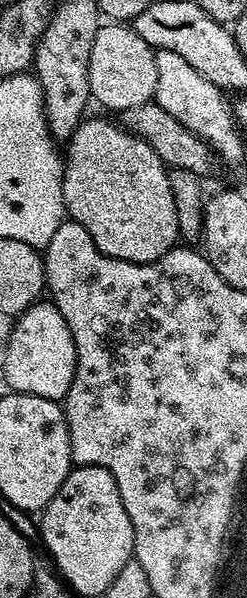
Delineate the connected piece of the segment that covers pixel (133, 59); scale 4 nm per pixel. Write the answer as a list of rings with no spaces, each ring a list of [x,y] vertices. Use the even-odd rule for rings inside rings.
[[[109,22],[98,27],[95,46],[91,46],[89,91],[92,99],[100,104],[102,109],[114,108],[118,113],[150,103],[157,95],[155,49],[143,42],[143,38],[139,38],[132,26]]]

